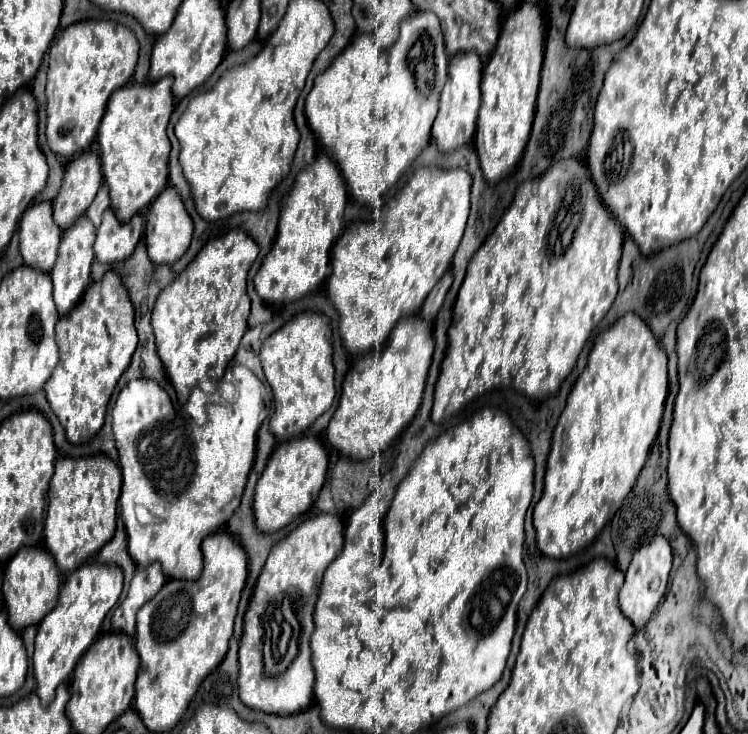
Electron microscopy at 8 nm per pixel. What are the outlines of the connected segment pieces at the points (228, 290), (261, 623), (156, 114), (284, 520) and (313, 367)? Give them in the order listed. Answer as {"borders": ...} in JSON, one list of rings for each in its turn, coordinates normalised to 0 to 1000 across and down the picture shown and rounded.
{"borders":[[[[324,311],[307,313],[302,322],[289,324],[278,330],[265,349],[238,373],[238,379],[222,390],[203,422],[203,447],[209,458],[209,480],[225,507],[225,515],[235,531],[238,548],[246,553],[254,542],[254,534],[262,526],[275,526],[283,520],[291,520],[305,499],[305,493],[313,488],[321,460],[332,450],[329,433],[334,428],[334,406],[329,401],[329,376],[334,360],[345,349],[345,332],[340,324],[326,316]]],[[[424,700],[404,711],[380,736],[374,736],[342,793],[334,826],[326,839],[326,861],[318,886],[318,946],[324,956],[340,967],[358,973],[396,973],[417,959],[420,913],[414,907],[414,864],[420,858],[420,823],[425,815],[430,782],[436,771],[455,755],[460,744],[460,714],[452,700]]],[[[227,104],[198,114],[171,114],[163,123],[155,123],[142,142],[128,196],[136,237],[147,259],[150,286],[158,297],[163,297],[163,302],[171,302],[179,292],[195,286],[201,275],[225,253],[227,191],[222,185],[222,172],[230,150],[233,131]]],[[[404,594],[390,602],[377,602],[361,621],[350,651],[345,651],[345,662],[340,668],[340,706],[342,719],[350,725],[369,725],[377,717],[388,714],[398,700],[414,695],[425,670],[436,657],[439,640],[439,619],[433,608],[420,594]]],[[[425,428],[396,431],[377,450],[353,463],[348,488],[356,518],[366,534],[366,564],[361,569],[361,589],[372,599],[398,597],[398,591],[406,591],[414,578],[441,556],[449,540],[441,439]]]]}

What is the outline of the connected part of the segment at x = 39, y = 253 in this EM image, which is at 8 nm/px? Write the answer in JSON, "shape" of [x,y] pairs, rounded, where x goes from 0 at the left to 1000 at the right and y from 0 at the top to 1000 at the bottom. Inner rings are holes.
{"shape":[[[70,275],[43,278],[27,300],[27,346],[32,360],[61,373],[72,362],[83,313],[70,300]]]}

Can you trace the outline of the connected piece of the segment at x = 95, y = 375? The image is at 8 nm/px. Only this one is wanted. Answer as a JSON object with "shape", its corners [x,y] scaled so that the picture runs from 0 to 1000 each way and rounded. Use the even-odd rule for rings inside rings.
{"shape":[[[144,371],[136,384],[126,384],[96,428],[78,436],[75,466],[80,471],[80,493],[59,534],[88,586],[88,597],[96,605],[112,605],[136,583],[150,531],[171,501],[184,469],[179,417],[158,373]]]}

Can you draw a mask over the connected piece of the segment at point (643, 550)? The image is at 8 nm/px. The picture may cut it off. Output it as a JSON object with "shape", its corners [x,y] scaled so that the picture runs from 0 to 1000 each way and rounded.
{"shape":[[[874,733],[872,738],[856,744],[848,752],[845,766],[840,771],[840,779],[837,779],[837,793],[834,793],[832,804],[829,804],[829,828],[832,828],[834,839],[845,847],[845,853],[850,858],[864,853],[872,834],[882,823],[882,817],[885,817],[888,807],[890,807],[896,774],[898,774],[898,747],[896,747],[890,733]]]}

